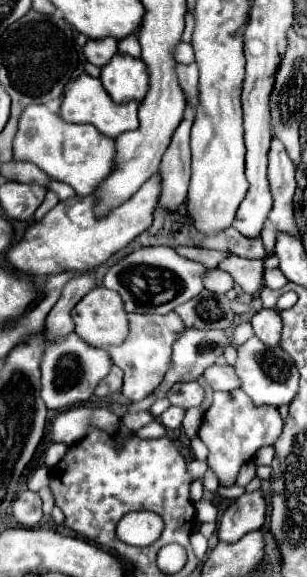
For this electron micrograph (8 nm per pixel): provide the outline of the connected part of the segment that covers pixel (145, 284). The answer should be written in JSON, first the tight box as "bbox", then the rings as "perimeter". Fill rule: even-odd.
{"bbox":[104,246,204,314],"perimeter":[[[146,246],[126,254],[118,260],[108,274],[104,276],[104,286],[118,292],[122,296],[126,312],[140,312],[140,314],[168,314],[178,304],[194,298],[202,292],[202,276],[204,266],[192,260],[186,260],[176,254],[174,248],[168,246]]]}

